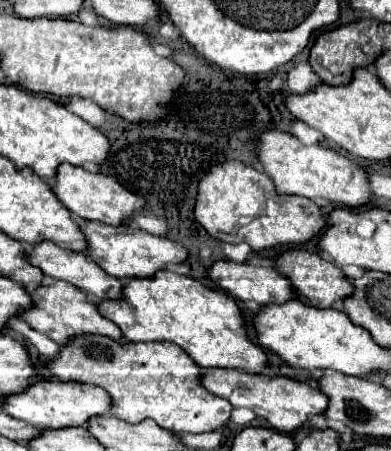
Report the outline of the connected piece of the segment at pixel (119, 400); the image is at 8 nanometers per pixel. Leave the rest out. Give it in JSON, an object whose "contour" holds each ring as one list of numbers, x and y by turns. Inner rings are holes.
{"contour":[[100,335,76,337,48,363,60,381,90,383,106,389,114,401,112,415,140,423,154,419,160,427,176,433,206,433,228,423,232,405,212,395,202,385,202,369,174,343,118,343]]}

